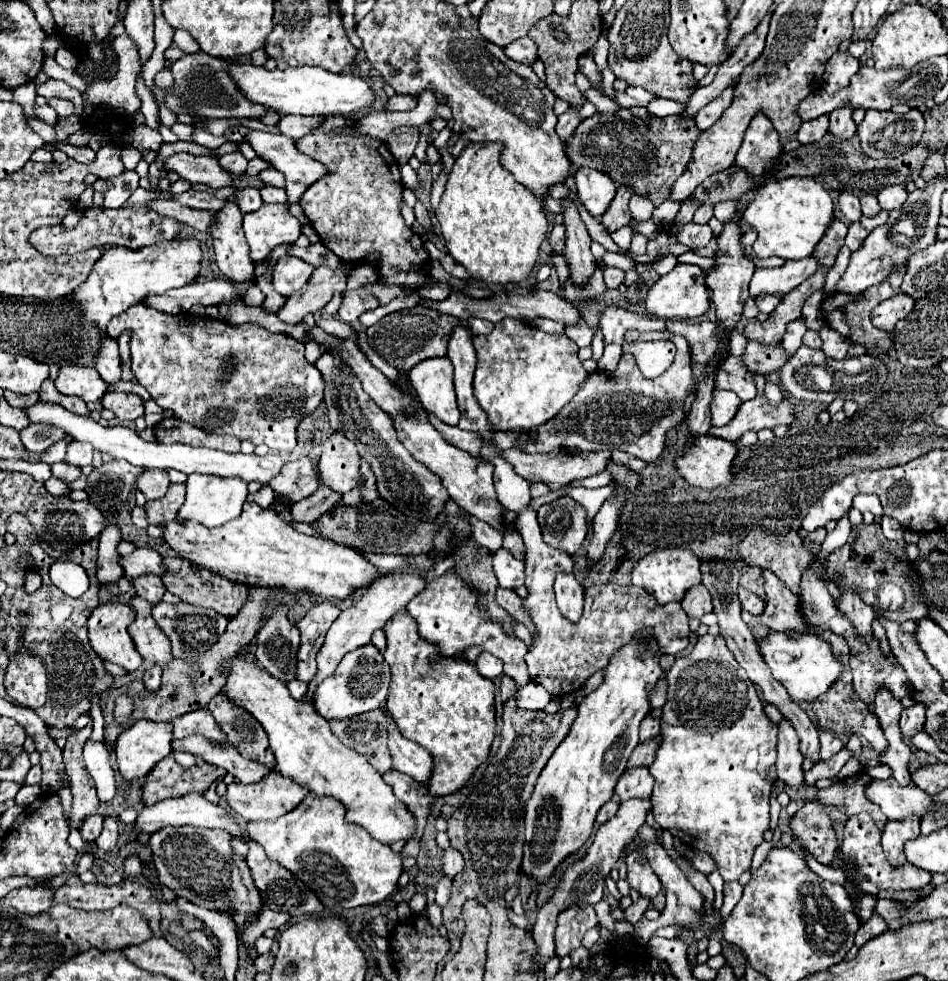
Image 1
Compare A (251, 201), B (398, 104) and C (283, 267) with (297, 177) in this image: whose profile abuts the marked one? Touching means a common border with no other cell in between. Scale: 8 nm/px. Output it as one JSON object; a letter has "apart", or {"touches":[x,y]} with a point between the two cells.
{"A":"apart","B":"apart","C":"apart"}

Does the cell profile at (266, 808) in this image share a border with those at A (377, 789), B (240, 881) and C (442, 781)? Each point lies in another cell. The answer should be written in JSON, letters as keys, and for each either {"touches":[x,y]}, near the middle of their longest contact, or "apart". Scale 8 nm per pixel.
{"A":{"touches":[292,779]},"B":"apart","C":"apart"}

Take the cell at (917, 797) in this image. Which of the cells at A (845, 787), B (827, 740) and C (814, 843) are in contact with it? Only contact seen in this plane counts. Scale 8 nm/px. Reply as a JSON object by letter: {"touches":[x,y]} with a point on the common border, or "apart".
{"A":{"touches":[874,802]},"B":"apart","C":"apart"}

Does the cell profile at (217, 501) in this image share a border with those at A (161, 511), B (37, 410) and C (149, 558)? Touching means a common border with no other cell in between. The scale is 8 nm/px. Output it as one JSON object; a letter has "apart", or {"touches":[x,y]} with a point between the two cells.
{"A":{"touches":[183,502]},"B":{"touches":[219,476]},"C":"apart"}

